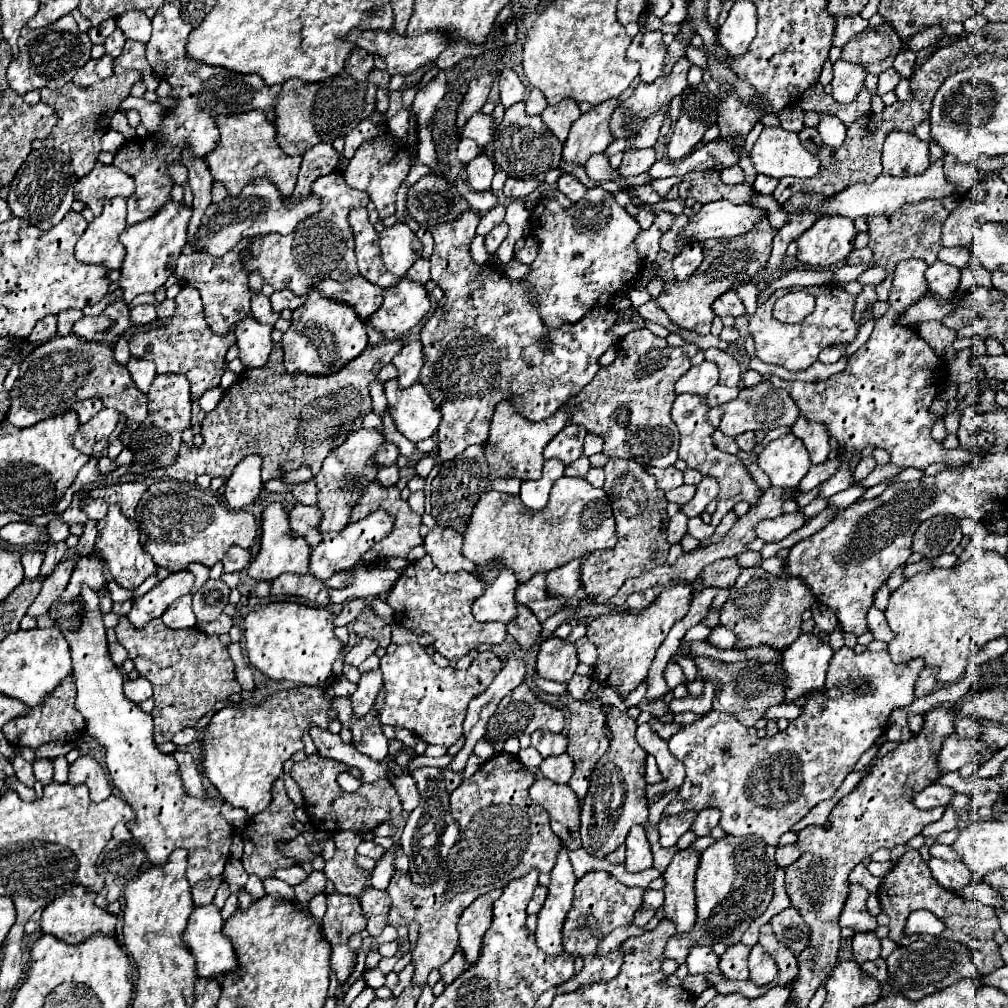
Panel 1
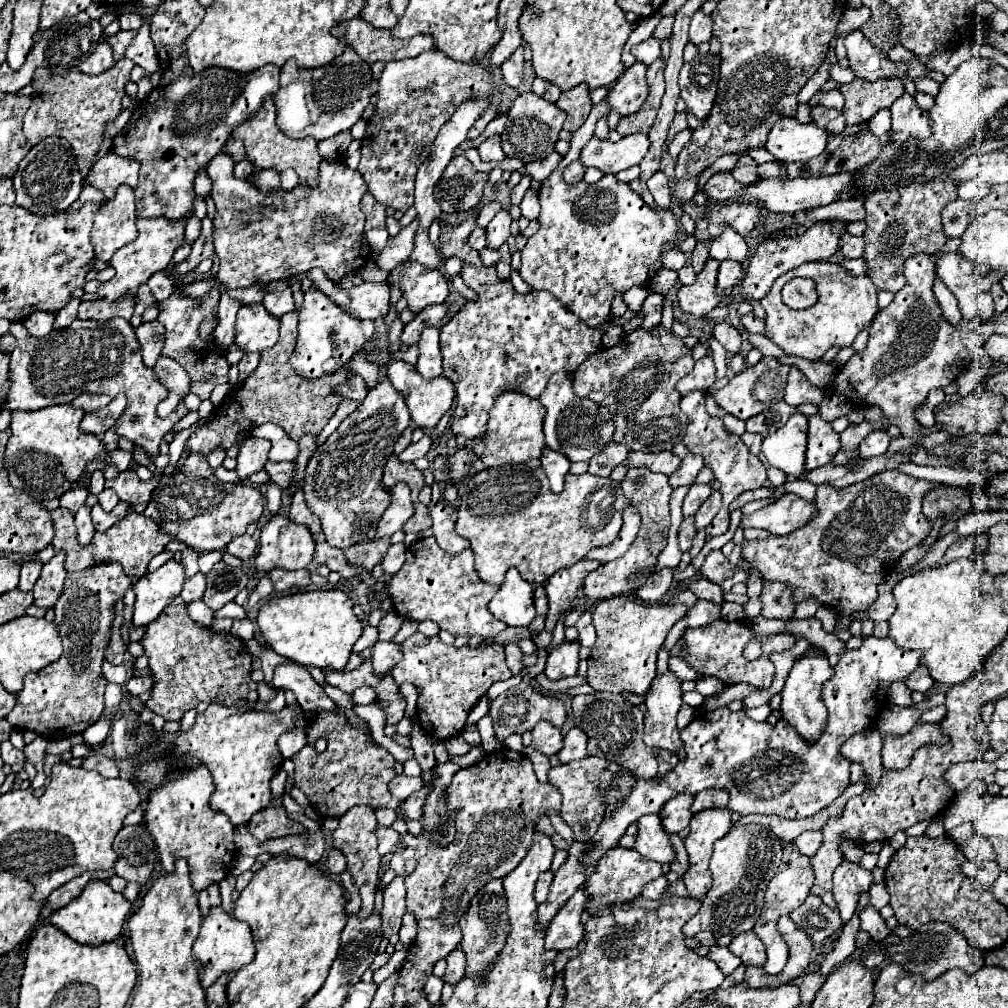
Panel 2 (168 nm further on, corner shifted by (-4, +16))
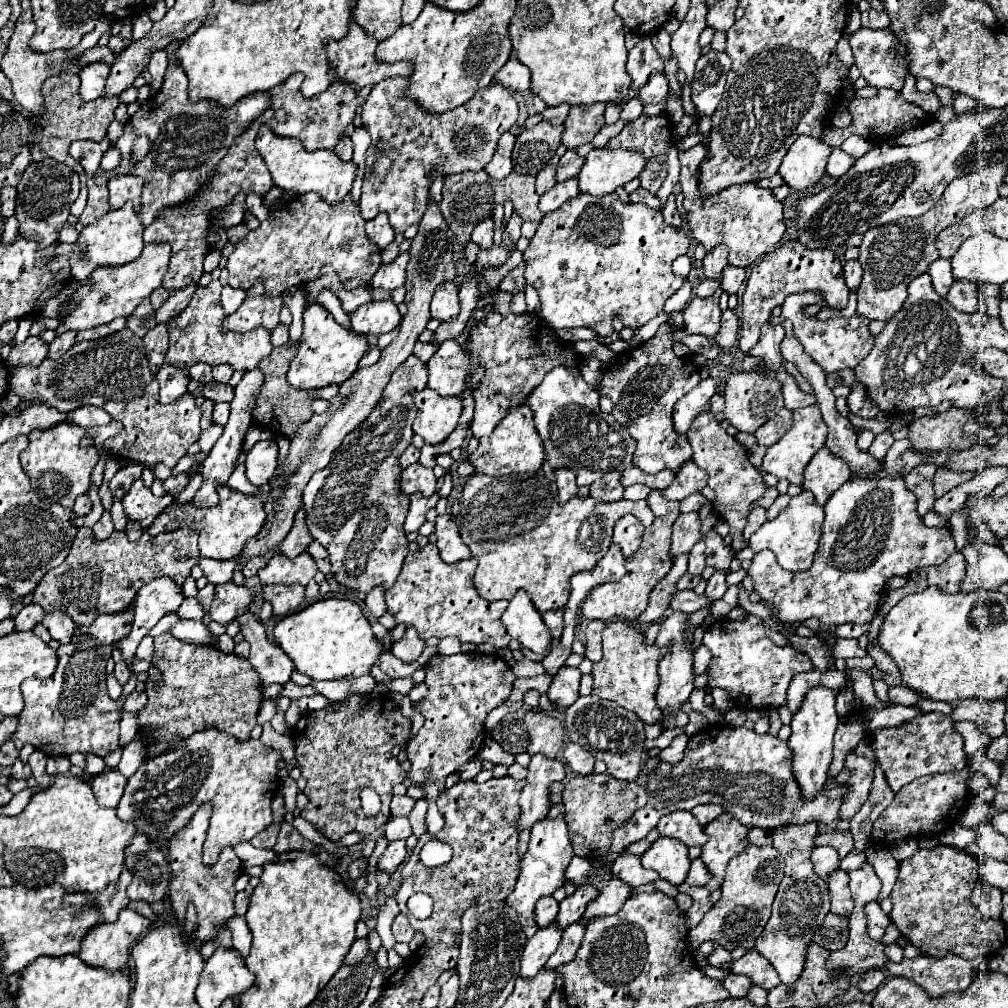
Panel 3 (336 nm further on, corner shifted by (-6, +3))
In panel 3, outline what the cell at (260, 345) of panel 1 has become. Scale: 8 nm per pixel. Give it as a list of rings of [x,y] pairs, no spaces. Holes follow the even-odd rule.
[[[211,281],[207,287],[197,287],[189,307],[181,311],[169,325],[169,353],[167,361],[175,367],[189,369],[195,363],[207,363],[207,365],[219,365],[227,363],[233,369],[239,371],[251,371],[255,369],[269,353],[273,351],[271,345],[271,333],[267,329],[253,329],[247,333],[235,333],[223,329],[224,310],[221,307],[221,283]]]

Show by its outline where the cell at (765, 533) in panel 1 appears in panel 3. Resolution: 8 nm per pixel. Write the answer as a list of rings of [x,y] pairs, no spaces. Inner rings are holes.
[[[803,491],[795,497],[791,497],[789,505],[771,521],[767,521],[757,533],[751,535],[749,547],[753,553],[759,553],[763,549],[769,549],[777,555],[777,561],[787,571],[805,571],[813,565],[813,557],[819,545],[821,537],[821,523],[823,523],[825,511],[815,503],[815,497],[811,491]]]

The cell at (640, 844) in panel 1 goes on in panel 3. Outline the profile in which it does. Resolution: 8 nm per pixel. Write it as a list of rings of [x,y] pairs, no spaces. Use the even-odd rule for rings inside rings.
[[[661,837],[651,849],[641,857],[645,869],[653,869],[659,873],[661,879],[669,881],[671,885],[681,885],[689,873],[689,855],[687,847],[681,845],[677,839]]]

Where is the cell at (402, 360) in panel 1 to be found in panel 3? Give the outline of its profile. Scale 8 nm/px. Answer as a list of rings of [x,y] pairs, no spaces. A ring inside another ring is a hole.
[[[445,341],[427,363],[429,387],[439,395],[461,395],[471,373],[469,353],[455,341]]]

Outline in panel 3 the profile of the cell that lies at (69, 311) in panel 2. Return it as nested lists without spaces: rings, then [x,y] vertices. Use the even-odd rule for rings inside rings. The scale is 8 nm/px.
[[[63,333],[61,337],[55,337],[55,341],[49,345],[49,359],[61,359],[75,343],[77,333]]]

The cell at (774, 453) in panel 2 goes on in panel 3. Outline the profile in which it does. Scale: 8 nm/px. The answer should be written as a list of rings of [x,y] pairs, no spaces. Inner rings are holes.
[[[809,405],[809,407],[797,409],[797,411],[793,411],[793,421],[791,421],[789,431],[775,445],[771,445],[767,449],[765,459],[763,459],[763,469],[767,473],[773,473],[777,479],[787,479],[789,483],[801,485],[807,463],[825,445],[825,439],[827,439],[827,425],[819,413],[819,407]]]

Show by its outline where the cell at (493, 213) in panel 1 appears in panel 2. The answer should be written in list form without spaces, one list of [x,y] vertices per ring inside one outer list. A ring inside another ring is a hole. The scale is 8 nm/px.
[[[497,200],[487,202],[487,204],[479,210],[479,216],[477,216],[477,226],[487,228],[487,224],[493,220],[493,216],[495,216],[501,208],[503,208],[503,206],[501,206],[501,202],[497,202]]]

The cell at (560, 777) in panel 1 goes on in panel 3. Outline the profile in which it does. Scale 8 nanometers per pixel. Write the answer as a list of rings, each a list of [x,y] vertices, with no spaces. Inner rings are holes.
[[[569,743],[563,751],[563,759],[567,763],[567,767],[577,773],[577,775],[591,775],[593,773],[593,763],[595,763],[595,757],[583,749],[581,745],[577,743]]]

